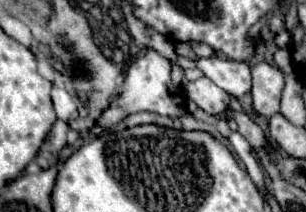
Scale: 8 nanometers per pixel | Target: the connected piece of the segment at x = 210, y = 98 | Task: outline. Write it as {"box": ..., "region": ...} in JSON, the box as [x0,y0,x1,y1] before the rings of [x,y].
{"box":[185,77,229,113],"region":[[[207,77],[187,83],[185,97],[207,113],[221,113],[229,105],[229,95]]]}

